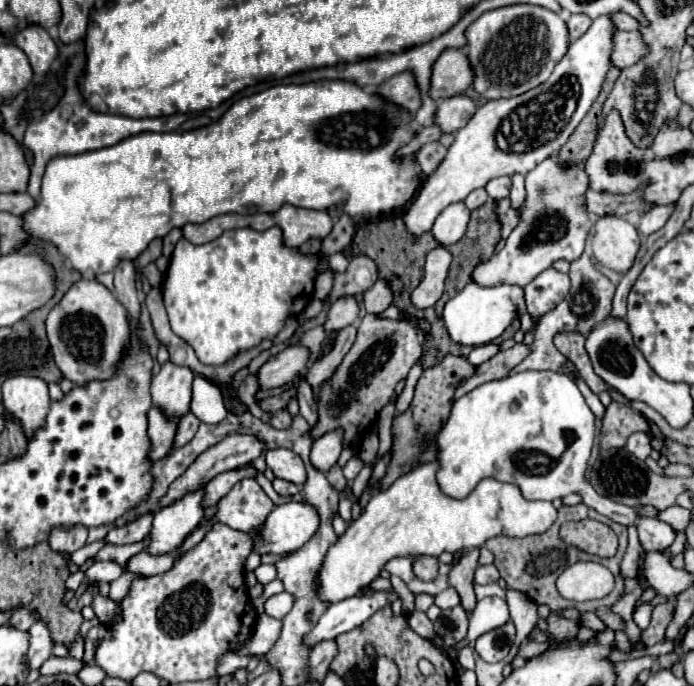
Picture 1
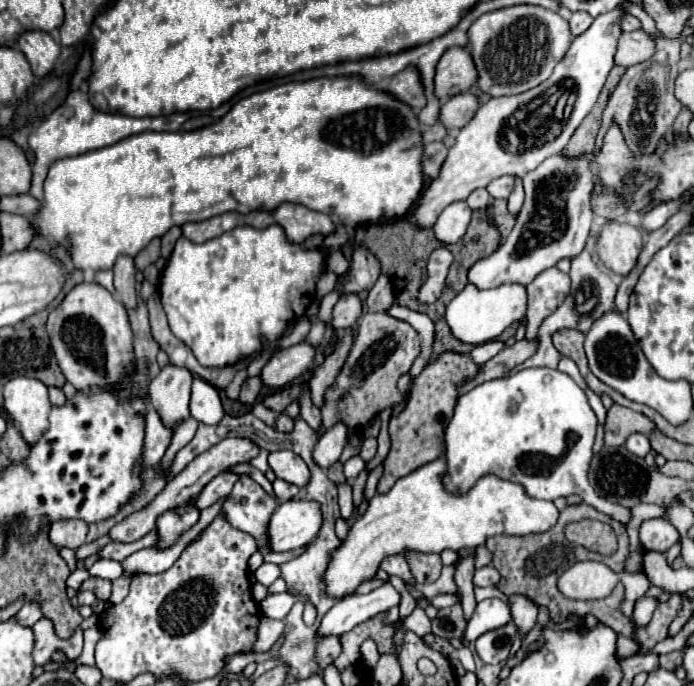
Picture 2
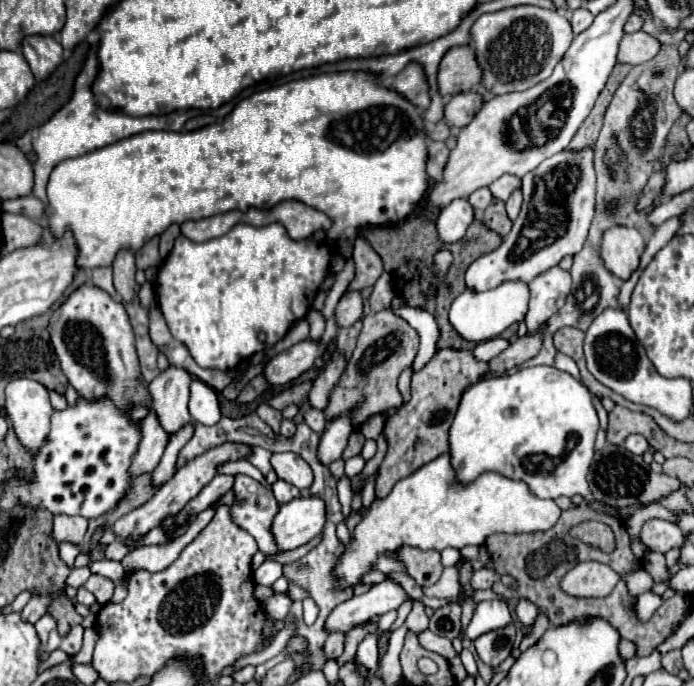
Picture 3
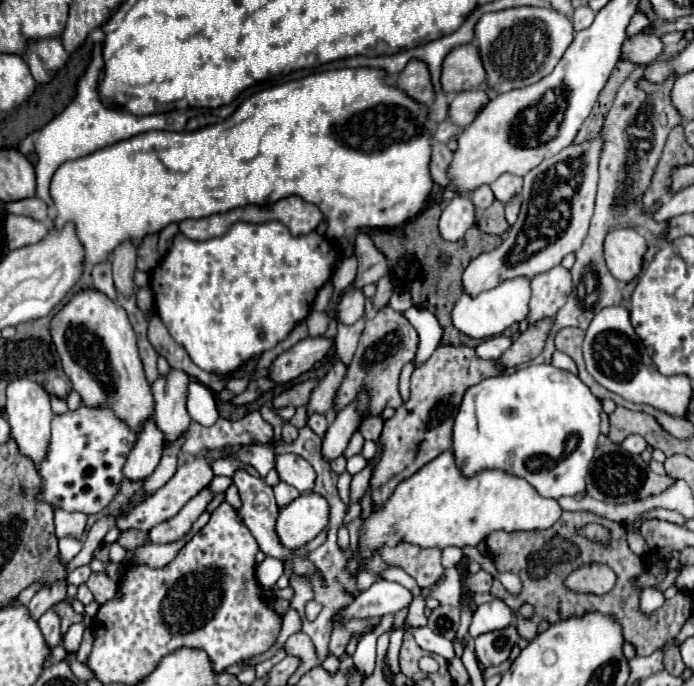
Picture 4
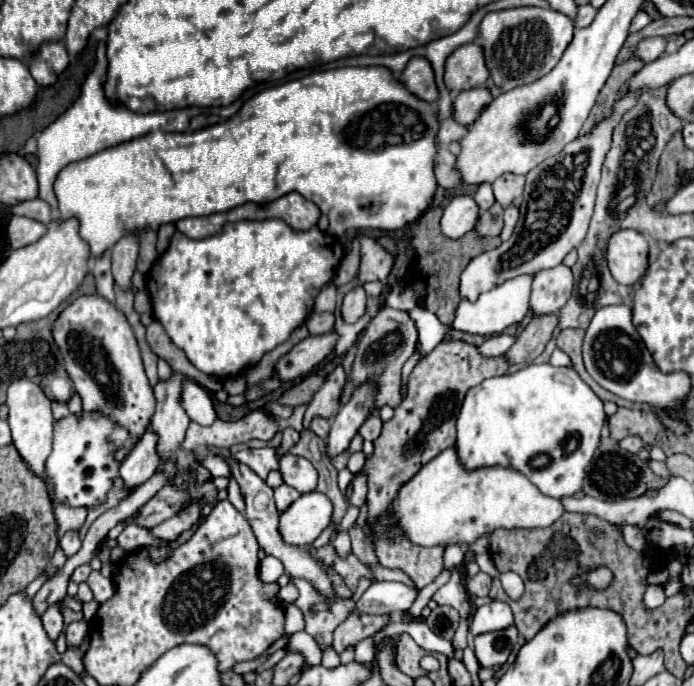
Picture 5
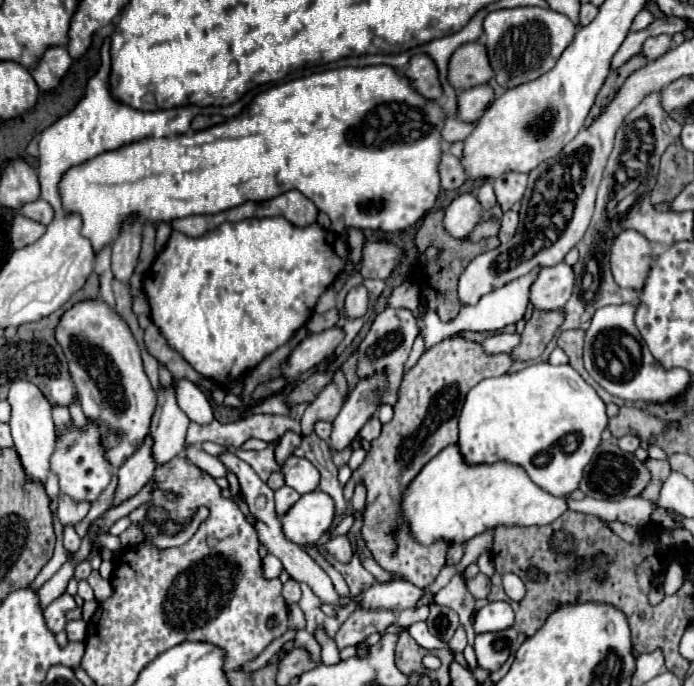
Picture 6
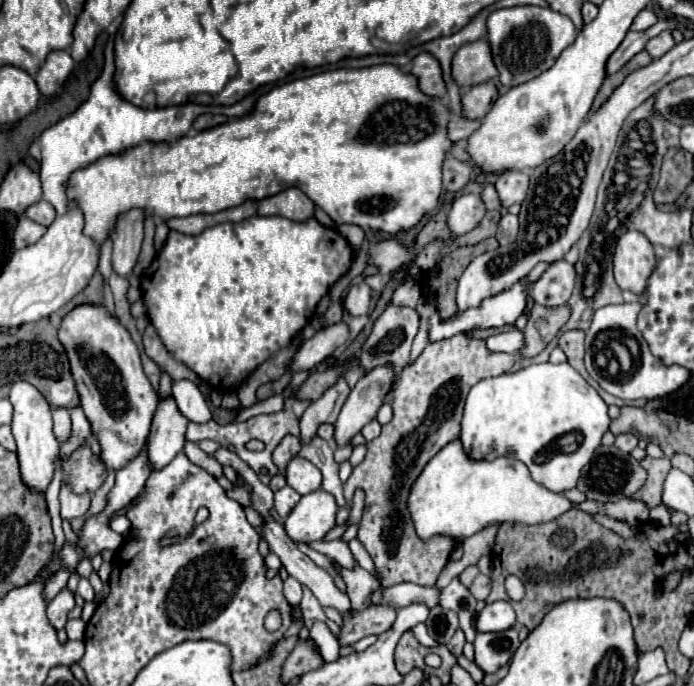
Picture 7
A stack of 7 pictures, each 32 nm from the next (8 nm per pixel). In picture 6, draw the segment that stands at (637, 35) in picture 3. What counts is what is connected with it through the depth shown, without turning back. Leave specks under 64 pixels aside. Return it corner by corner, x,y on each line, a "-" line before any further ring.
662,34
662,36
654,36
654,38
648,38
648,40
642,44
640,54
642,54
648,62
650,62
650,60
656,60
656,58
660,58
662,54
668,52
670,42
672,42
672,38
666,36
666,34

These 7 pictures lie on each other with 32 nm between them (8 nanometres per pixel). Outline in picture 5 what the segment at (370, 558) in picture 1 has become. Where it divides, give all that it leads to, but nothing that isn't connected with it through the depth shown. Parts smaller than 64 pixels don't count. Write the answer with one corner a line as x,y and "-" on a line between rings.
446,448
434,460
424,464
414,478
410,478
406,484
400,486
396,498
390,502
388,510
382,516
366,524
368,526
366,538
368,542
374,542
378,536
386,534
386,528
390,524
396,524
402,530
402,534
406,534
406,538
418,546
450,546
450,544
468,546
474,544
484,534
492,534
498,528
504,530
548,528
562,516
562,512
564,508
560,500
540,494
540,490
534,484
530,484
526,476
520,476
520,472
512,472
510,468
478,468
476,472
464,472
464,468
460,468
456,450

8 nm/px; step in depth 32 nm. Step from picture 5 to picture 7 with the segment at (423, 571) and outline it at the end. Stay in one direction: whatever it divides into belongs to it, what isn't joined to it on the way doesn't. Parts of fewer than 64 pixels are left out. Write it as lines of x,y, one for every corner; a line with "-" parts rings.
456,334
452,338
428,344
424,352
418,356
418,360
404,368
400,374
400,380
396,388
392,390
392,408
394,418
382,426
382,434
368,442
368,454
362,464
358,464
344,486
360,486
366,492
366,508
360,520
358,540
364,544
368,554
372,556
376,568
380,570
380,582
382,586
392,586
398,582
412,582
420,586
432,586
440,574
440,570
448,562
448,554
454,548
454,540
448,540
446,536
436,536
436,540
430,540
424,544
414,528
410,514
406,510
406,498
410,492
410,486
420,476
422,468
430,462
432,456
436,456
450,440
456,440
460,436
460,416
464,408
464,400
468,396
468,390
478,384
484,378
506,374
516,358
512,354
494,354
486,350
484,340
472,340
466,338
466,334

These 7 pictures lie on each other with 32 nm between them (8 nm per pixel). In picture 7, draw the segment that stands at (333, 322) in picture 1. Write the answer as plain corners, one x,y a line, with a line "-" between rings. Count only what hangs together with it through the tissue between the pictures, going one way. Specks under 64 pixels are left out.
362,282
358,286
352,286
348,290
348,296
344,300
344,308
350,316
364,316
370,308
370,288

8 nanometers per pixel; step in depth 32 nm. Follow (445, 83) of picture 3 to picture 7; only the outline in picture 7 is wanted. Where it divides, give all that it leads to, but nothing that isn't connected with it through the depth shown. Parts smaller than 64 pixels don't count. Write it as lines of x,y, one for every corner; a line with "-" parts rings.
486,40
464,44
452,58
452,78
460,88
470,88
496,78
496,68

